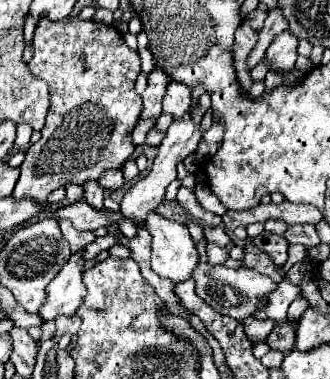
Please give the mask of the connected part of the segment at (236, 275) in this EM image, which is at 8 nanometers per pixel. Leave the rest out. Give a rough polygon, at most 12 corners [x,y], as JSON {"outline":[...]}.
{"outline":[[199,263],[197,293],[221,315],[253,317],[277,283]]}

